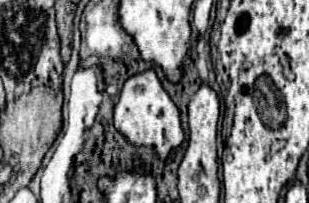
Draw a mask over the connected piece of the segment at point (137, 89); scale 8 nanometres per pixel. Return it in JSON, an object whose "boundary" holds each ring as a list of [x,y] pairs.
{"boundary":[[[155,69],[131,75],[125,81],[119,101],[115,103],[115,127],[129,139],[129,143],[155,147],[161,159],[169,159],[173,149],[179,147],[185,137],[179,121],[179,109],[163,89],[161,81],[155,75]]]}

